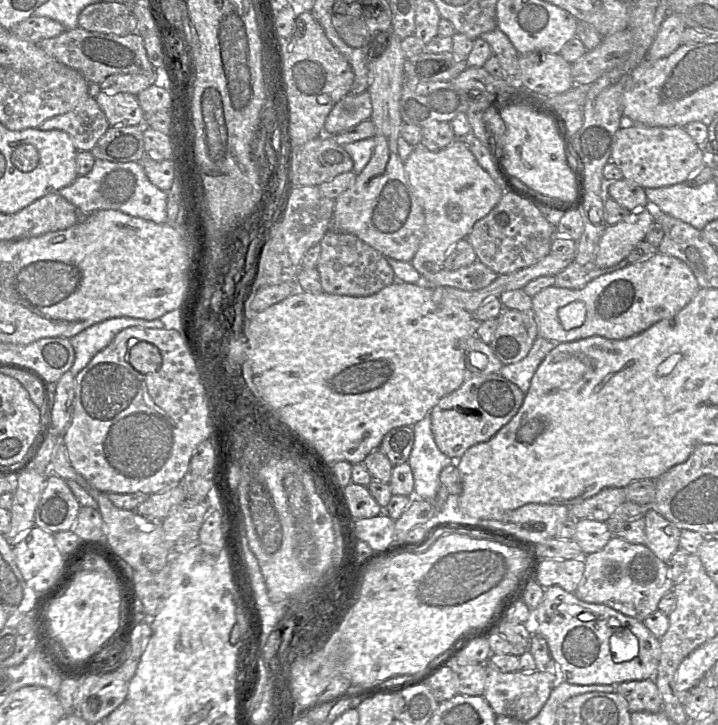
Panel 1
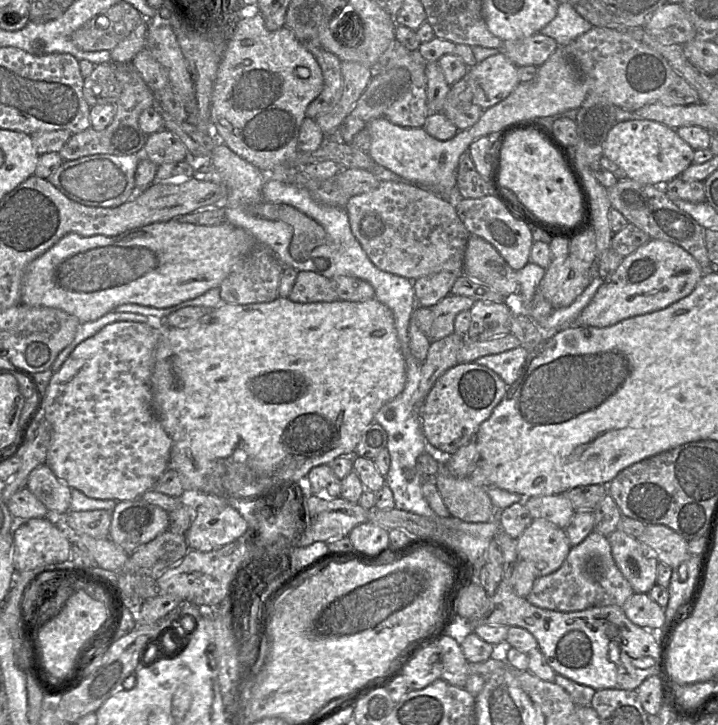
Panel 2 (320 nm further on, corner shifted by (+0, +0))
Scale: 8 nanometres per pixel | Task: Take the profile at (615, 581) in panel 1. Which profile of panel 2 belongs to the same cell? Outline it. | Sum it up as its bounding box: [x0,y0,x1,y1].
[525,531,634,612]

